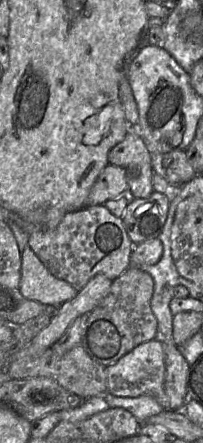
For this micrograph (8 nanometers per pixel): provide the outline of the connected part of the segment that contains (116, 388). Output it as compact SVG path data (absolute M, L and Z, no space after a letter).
M156 337L144 342L122 356L115 364L105 367L107 390L119 397L148 395L156 399L164 410L169 410L169 397L165 390L164 342Z

